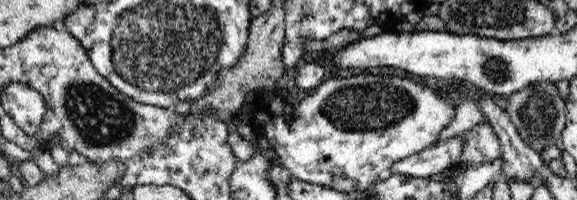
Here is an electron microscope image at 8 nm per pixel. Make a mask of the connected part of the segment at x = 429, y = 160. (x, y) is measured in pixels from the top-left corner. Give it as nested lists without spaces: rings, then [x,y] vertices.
[[[457,136],[415,155],[410,155],[407,159],[402,159],[399,163],[392,165],[387,173],[419,178],[430,177],[458,165],[464,149],[465,138]]]

